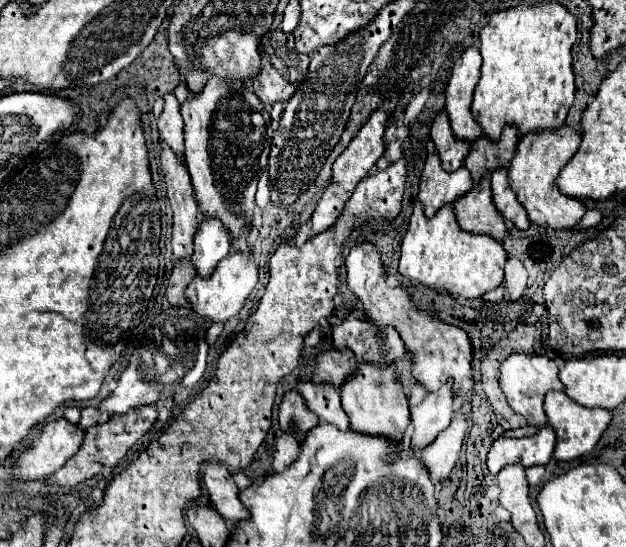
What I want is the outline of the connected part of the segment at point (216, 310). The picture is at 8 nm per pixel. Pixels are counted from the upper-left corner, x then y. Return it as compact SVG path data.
M232 250L224 260L220 260L218 268L214 270L214 274L210 278L200 278L196 276L190 286L186 288L186 298L190 302L190 306L204 316L208 322L216 322L216 324L226 324L234 314L238 314L246 302L246 298L250 296L252 288L258 282L258 270L254 264L254 254L250 252L236 252Z

